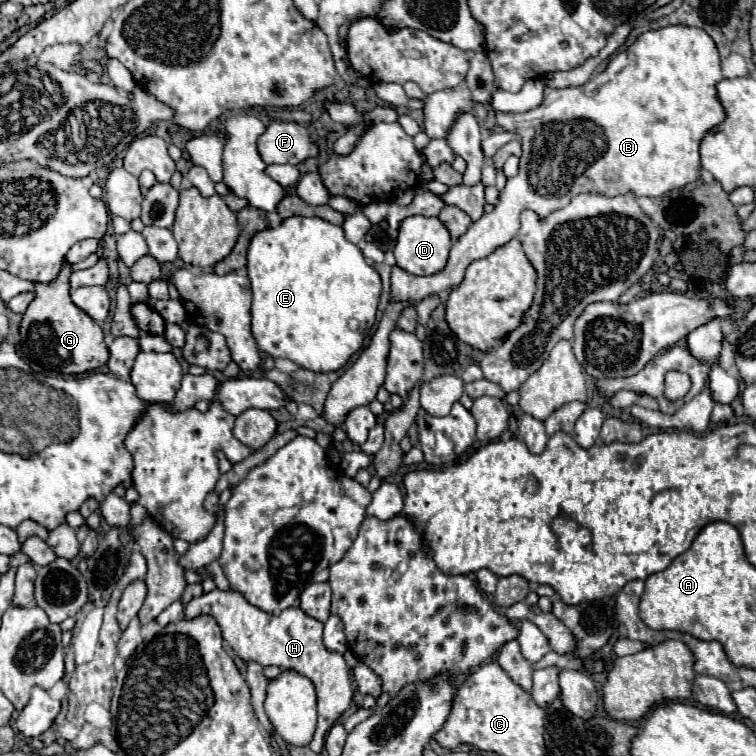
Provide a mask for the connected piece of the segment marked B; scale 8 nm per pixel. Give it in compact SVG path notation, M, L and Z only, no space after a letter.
M664 26L658 30L648 30L640 34L634 42L634 50L624 50L616 54L604 72L594 76L590 82L578 88L544 88L544 100L538 108L524 114L496 114L496 122L520 138L522 156L520 170L514 178L508 178L506 188L502 190L498 204L490 214L484 214L474 222L468 232L454 242L446 266L432 276L412 276L398 266L392 266L392 300L386 310L386 316L380 320L378 330L374 332L370 346L360 354L360 358L332 384L332 390L324 402L326 422L338 426L344 422L346 414L358 406L368 406L386 376L386 356L388 356L388 334L396 326L400 310L408 304L414 304L430 294L440 290L452 290L464 278L464 272L470 262L492 254L496 248L512 240L520 228L520 212L530 208L540 218L548 216L552 210L566 206L574 196L582 192L594 194L626 194L634 192L636 196L662 196L674 188L682 188L700 178L700 154L698 144L702 136L724 120L724 110L716 98L716 84L722 80L720 56L714 40L700 28L690 26Z

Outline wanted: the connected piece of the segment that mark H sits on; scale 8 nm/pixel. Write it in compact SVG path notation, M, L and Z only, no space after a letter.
M212 590L198 598L192 598L184 606L184 618L192 620L200 614L210 614L224 632L224 640L228 646L242 658L258 662L260 666L274 664L282 670L292 670L312 680L318 694L318 728L310 742L310 750L320 754L324 748L324 734L330 726L344 714L352 700L352 686L348 676L348 664L342 654L332 652L322 642L322 622L310 618L300 608L288 608L282 614L268 614L252 604L236 590Z

